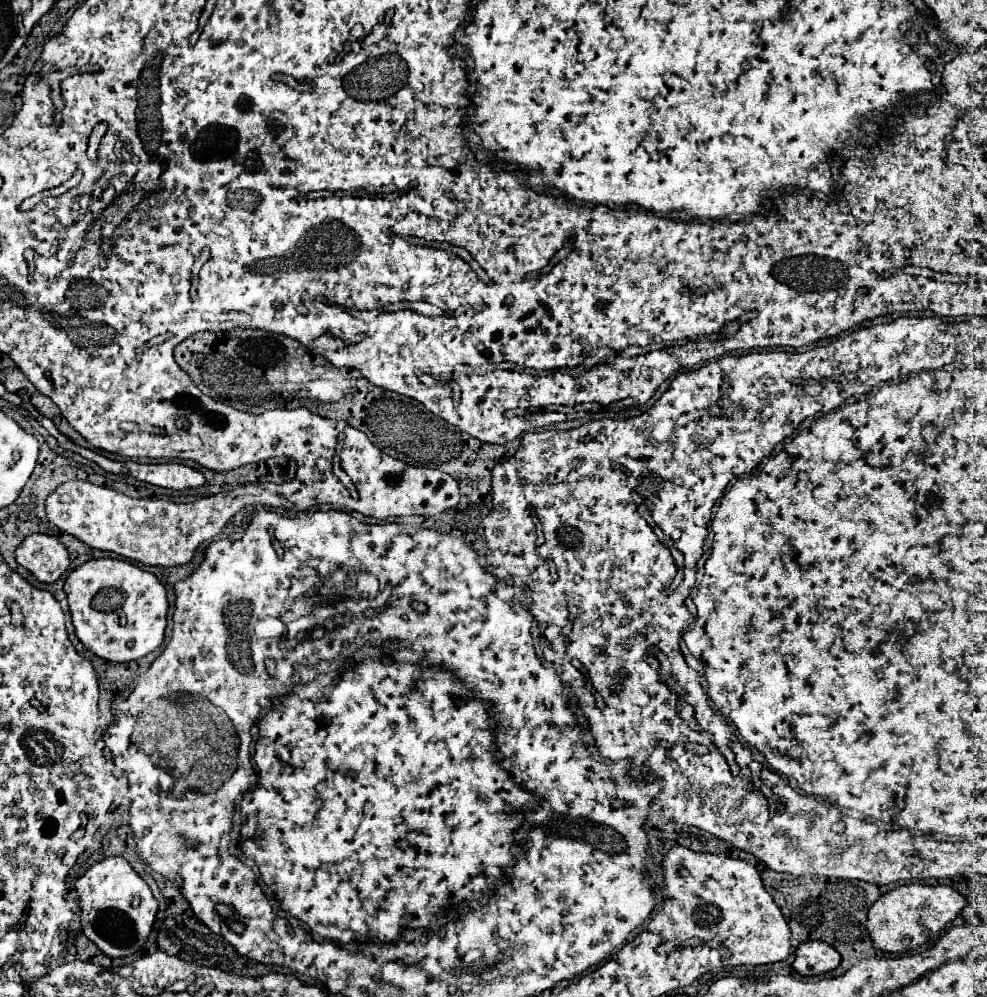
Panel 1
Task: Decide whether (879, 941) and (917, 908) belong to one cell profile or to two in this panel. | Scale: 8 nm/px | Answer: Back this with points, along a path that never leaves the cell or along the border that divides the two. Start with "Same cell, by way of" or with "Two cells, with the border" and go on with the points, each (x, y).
Same cell, by way of (899, 926)

